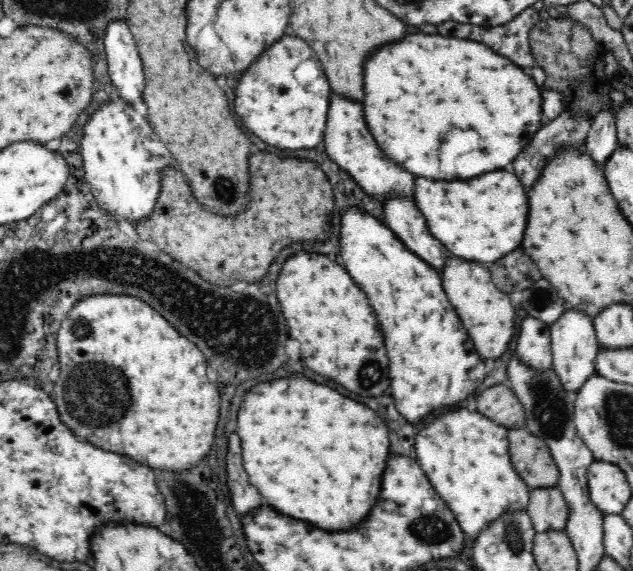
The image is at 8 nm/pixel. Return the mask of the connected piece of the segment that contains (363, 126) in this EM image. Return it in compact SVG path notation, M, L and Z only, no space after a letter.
M339 97L331 99L331 109L327 113L327 127L324 135L324 149L329 159L338 165L351 179L355 181L359 189L363 190L369 197L382 199L383 202L397 199L397 197L415 197L415 175L407 173L405 169L397 167L375 143L371 137L363 107L359 103L349 103Z

